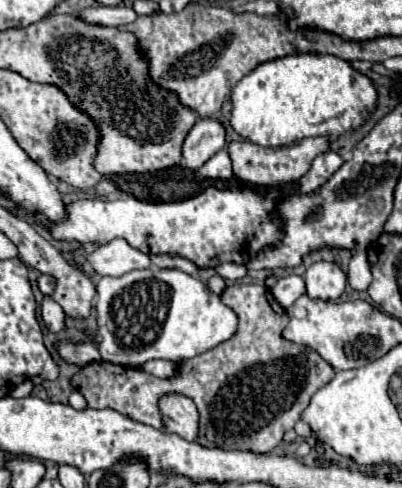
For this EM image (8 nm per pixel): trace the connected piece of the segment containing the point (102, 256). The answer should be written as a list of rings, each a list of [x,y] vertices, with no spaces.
[[[114,239],[106,245],[98,245],[86,261],[98,275],[110,277],[122,277],[128,271],[150,267],[150,257],[130,247],[124,239]]]

